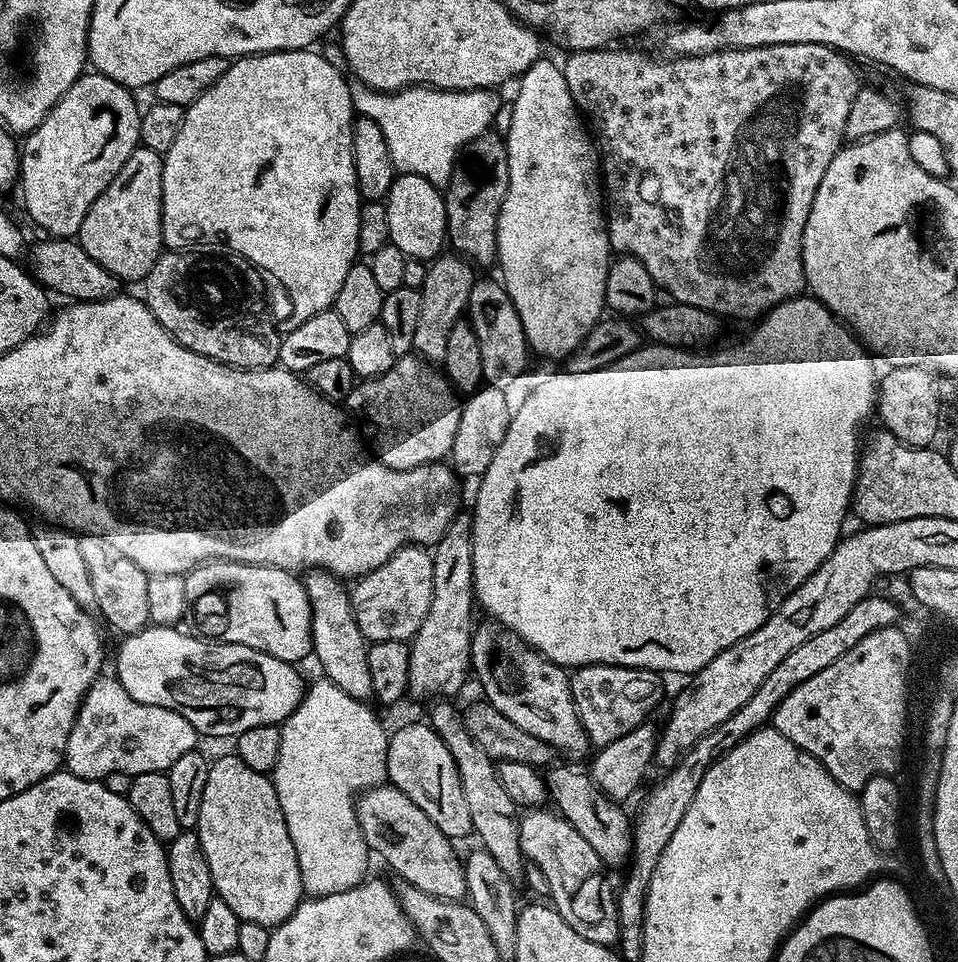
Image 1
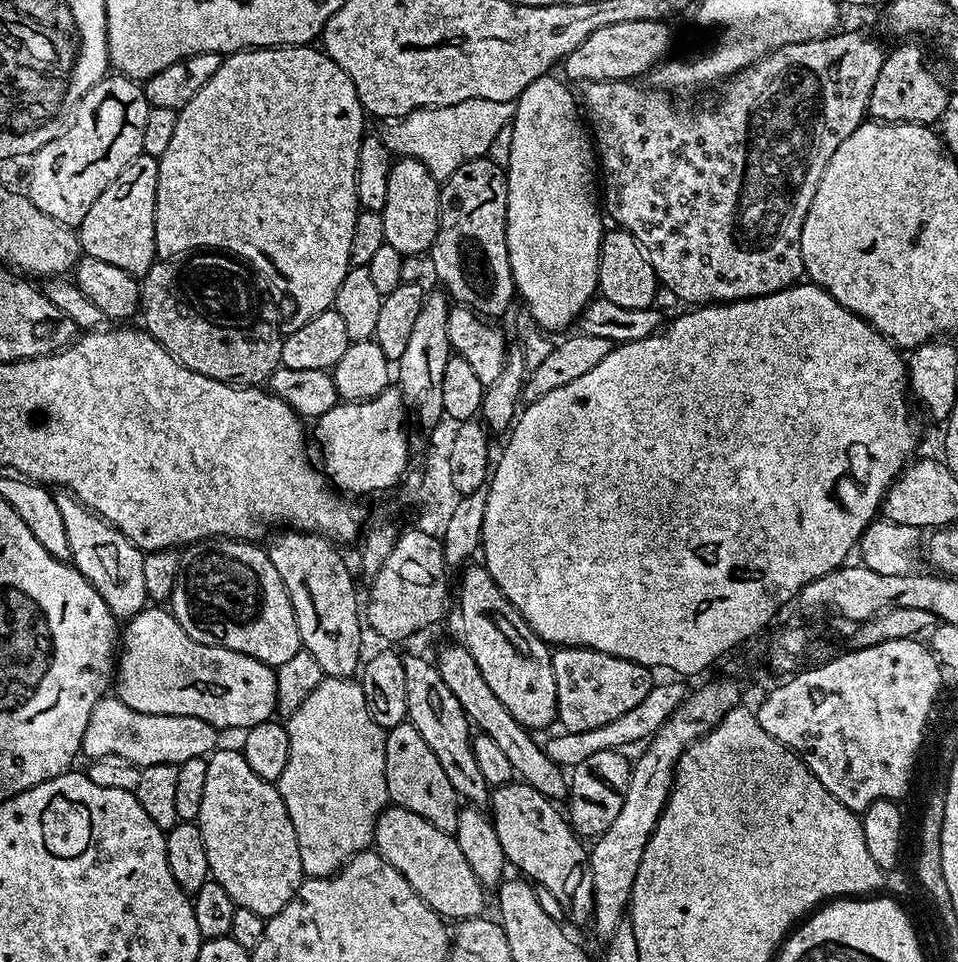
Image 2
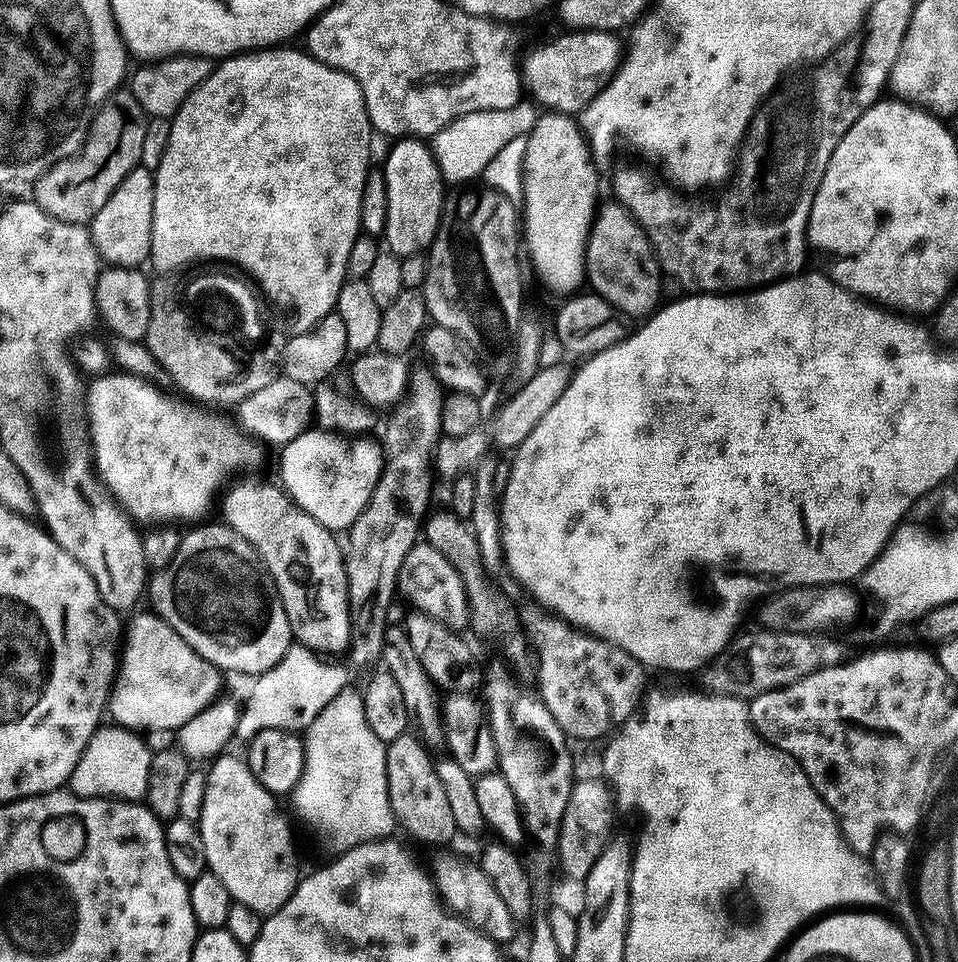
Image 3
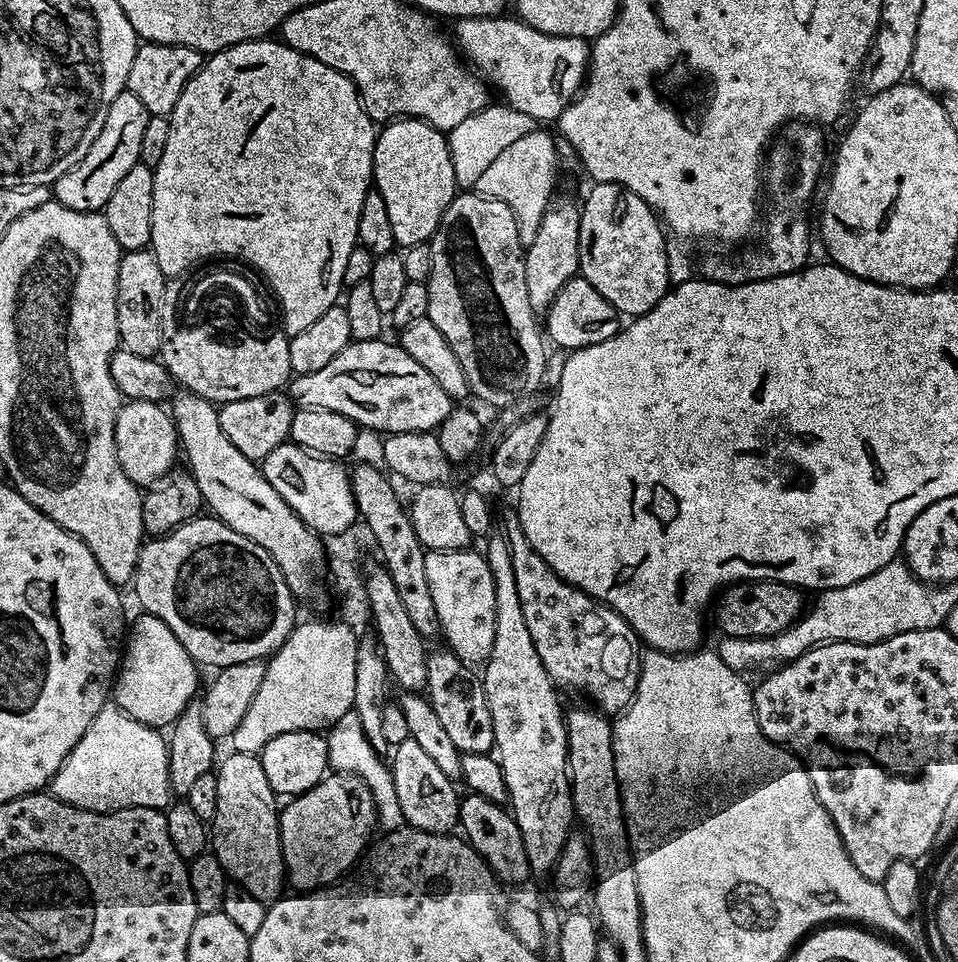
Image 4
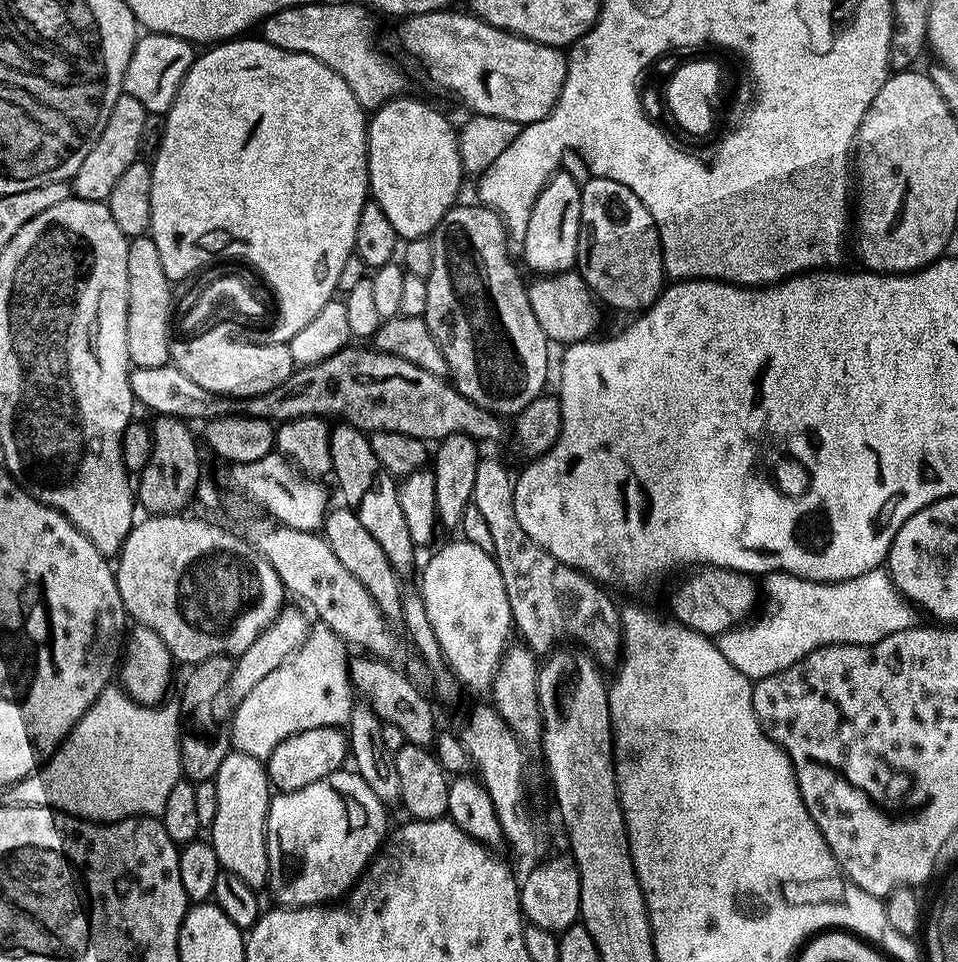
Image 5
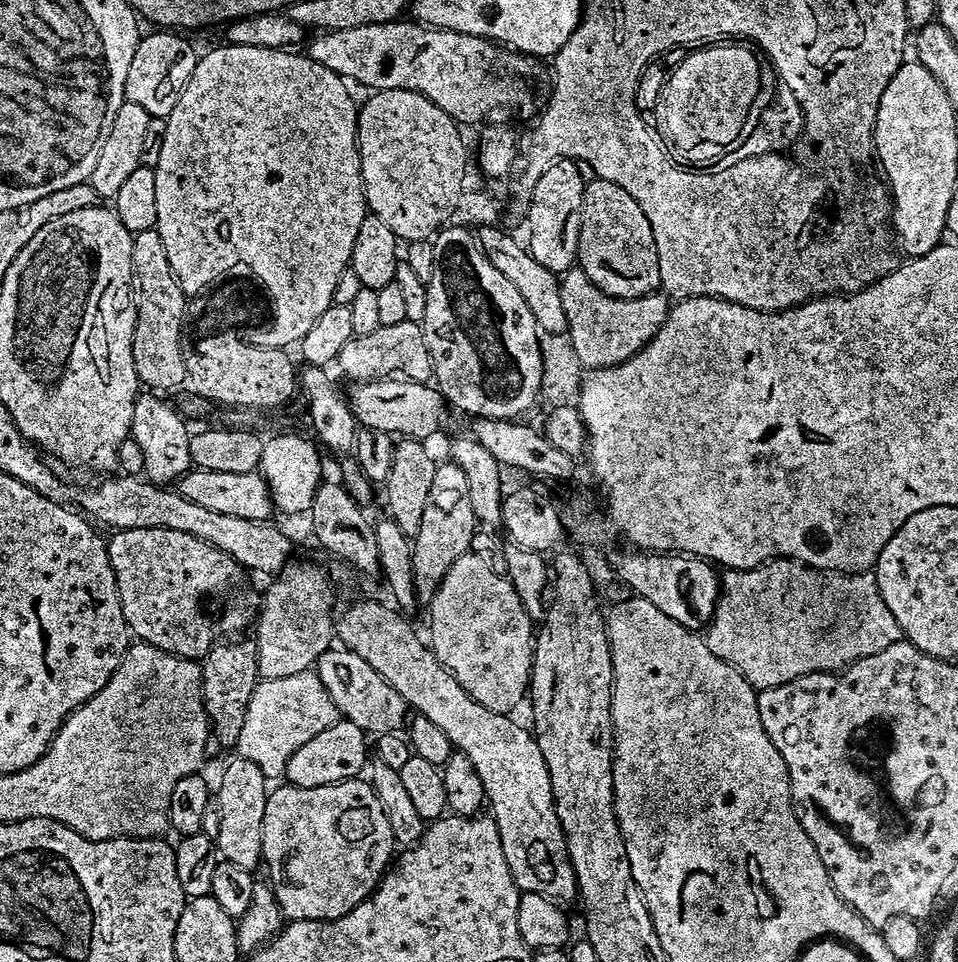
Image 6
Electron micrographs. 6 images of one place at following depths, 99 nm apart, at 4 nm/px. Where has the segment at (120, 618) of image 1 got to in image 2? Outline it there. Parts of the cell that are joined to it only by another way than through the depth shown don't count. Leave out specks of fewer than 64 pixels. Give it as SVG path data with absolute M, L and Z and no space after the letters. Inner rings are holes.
M57 495L56 502L58 510L62 510L62 523L66 526L66 539L70 542L71 563L92 583L102 602L110 606L113 616L136 616L149 603L145 553L131 544L114 525L89 512L75 496L63 495Z

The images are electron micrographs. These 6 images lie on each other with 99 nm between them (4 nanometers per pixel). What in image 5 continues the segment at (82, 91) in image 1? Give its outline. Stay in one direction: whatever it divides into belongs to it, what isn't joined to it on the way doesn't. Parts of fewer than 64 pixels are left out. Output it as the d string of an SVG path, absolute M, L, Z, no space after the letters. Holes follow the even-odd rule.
M121 94L116 99L108 124L70 181L71 191L79 199L107 201L110 190L114 190L114 182L122 178L122 174L131 164L137 163L139 156L136 155L140 152L140 139L144 136L144 119L146 113L138 98Z

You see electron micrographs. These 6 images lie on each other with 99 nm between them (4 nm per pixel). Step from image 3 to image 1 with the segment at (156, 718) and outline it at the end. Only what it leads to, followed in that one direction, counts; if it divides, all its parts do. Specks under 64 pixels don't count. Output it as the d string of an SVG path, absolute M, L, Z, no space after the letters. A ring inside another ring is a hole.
M149 626L133 636L123 637L116 652L114 675L120 681L126 694L134 702L146 702L146 706L162 706L174 710L186 718L204 736L241 736L250 726L263 724L279 725L299 706L302 699L301 689L294 685L284 685L284 680L296 680L300 668L282 662L262 650L254 650L241 644L222 644L215 640L201 638L195 634L187 636L176 626Z

